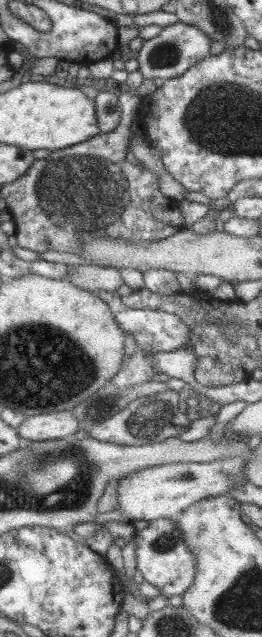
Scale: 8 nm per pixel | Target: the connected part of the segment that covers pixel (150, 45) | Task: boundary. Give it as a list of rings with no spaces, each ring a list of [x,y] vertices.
[[[179,21],[162,28],[160,34],[154,38],[143,41],[137,53],[137,62],[144,79],[152,80],[159,77],[166,81],[181,77],[187,70],[209,56],[209,51],[213,51],[213,40],[197,26]]]

